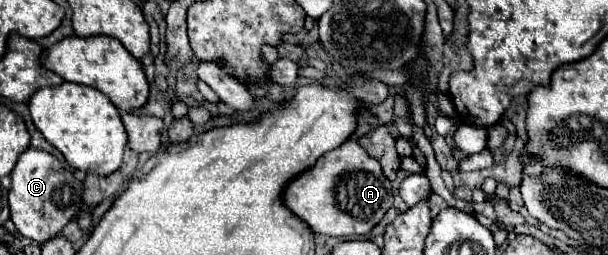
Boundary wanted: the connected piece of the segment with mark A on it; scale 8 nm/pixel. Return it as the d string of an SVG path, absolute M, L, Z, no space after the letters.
M347 140L343 142L339 148L323 154L317 164L299 174L285 190L285 204L291 212L295 212L301 220L305 220L313 232L317 234L327 234L327 236L361 236L371 232L371 228L375 224L381 222L381 218L385 216L385 212L393 206L393 186L391 182L383 176L383 170L379 166L379 162L369 156L359 142L355 140Z

